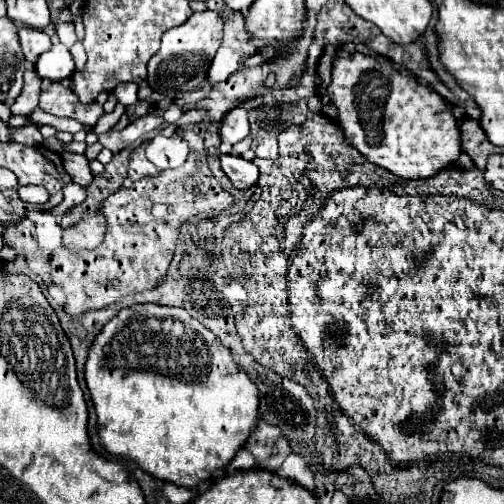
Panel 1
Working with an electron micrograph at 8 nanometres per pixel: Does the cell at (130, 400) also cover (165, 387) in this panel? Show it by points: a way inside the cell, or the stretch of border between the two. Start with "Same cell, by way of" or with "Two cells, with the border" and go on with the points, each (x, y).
Same cell, by way of (162, 408)

